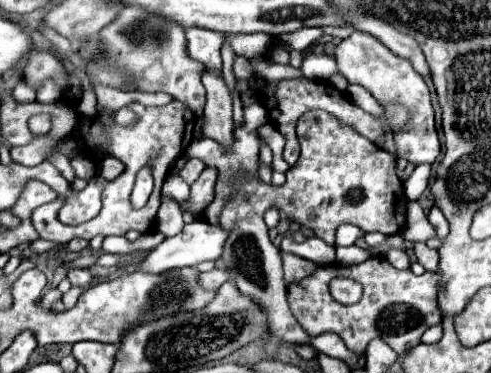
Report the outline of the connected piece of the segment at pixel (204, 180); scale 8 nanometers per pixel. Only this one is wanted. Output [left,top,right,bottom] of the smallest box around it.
[188,167,218,219]

